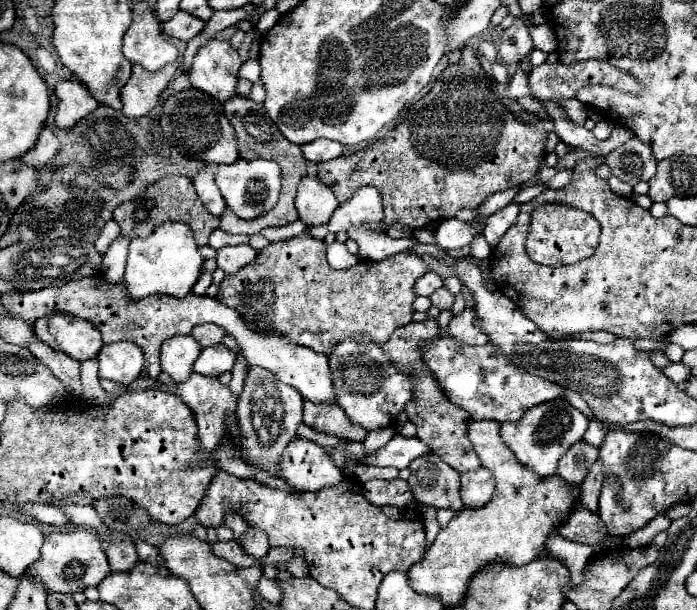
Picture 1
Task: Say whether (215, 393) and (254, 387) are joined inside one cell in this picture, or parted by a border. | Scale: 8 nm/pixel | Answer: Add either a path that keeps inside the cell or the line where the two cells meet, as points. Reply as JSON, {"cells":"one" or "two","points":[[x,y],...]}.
{"cells":"two","points":[[237,400],[237,409],[235,414],[238,418],[239,428],[241,431],[240,442],[238,443]]}

